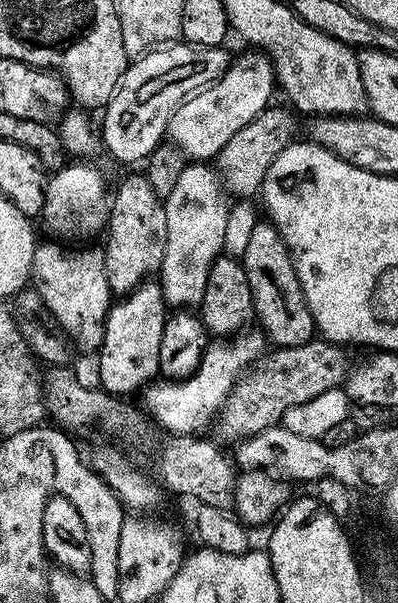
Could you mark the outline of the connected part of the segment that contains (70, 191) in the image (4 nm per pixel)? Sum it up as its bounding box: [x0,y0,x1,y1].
[41,161,111,241]

